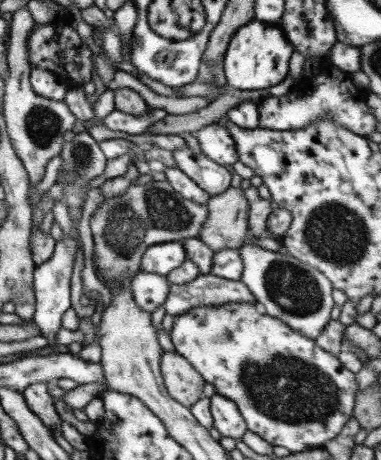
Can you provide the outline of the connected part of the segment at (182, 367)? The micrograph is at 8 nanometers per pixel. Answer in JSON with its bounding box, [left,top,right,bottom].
[160,352,205,407]

